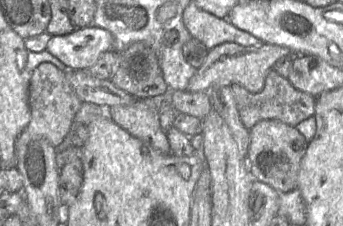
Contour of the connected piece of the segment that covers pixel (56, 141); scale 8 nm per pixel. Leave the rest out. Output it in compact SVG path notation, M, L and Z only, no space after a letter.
M50 62L41 63L33 70L29 81L28 102L31 119L20 137L45 139L53 147L57 147L63 142L82 105L67 81L66 73Z

